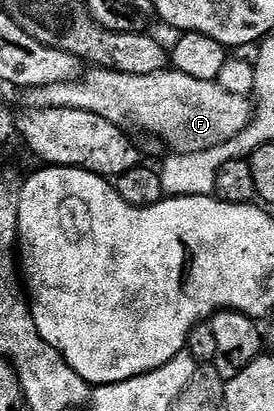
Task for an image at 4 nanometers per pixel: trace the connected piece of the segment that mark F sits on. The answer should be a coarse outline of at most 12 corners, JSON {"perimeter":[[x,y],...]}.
{"perimeter":[[93,68],[25,90],[29,110],[79,108],[174,154],[227,144],[248,97],[172,68]]}

